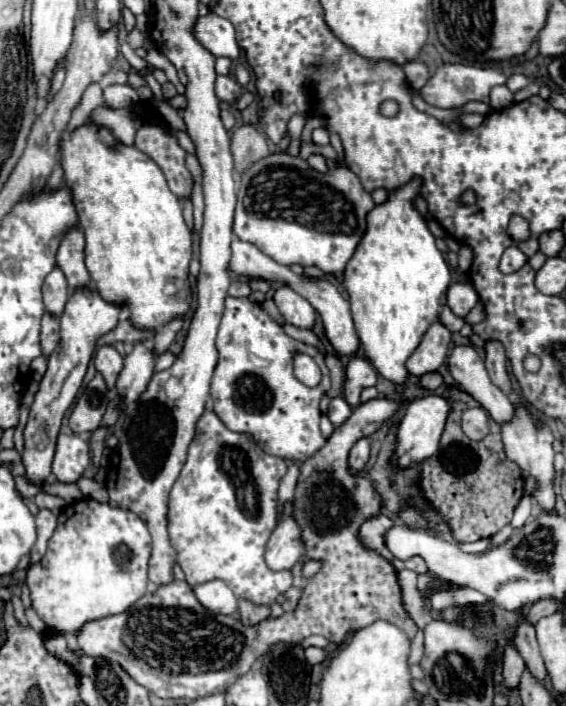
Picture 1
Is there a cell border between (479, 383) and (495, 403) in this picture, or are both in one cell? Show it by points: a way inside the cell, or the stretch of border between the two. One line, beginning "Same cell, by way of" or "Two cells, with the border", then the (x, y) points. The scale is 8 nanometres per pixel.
Same cell, by way of (487, 394)

